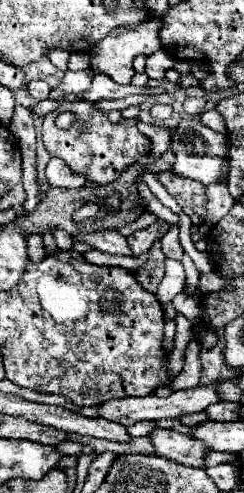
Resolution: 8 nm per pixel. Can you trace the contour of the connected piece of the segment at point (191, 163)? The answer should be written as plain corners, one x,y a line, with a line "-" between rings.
186,117
178,123
176,129
172,129
170,149
176,157
172,171
178,177
186,177
186,179
194,179
202,185
210,185
210,183
220,181
228,171
228,161
226,161
228,141
226,141
226,135
204,127
198,117

